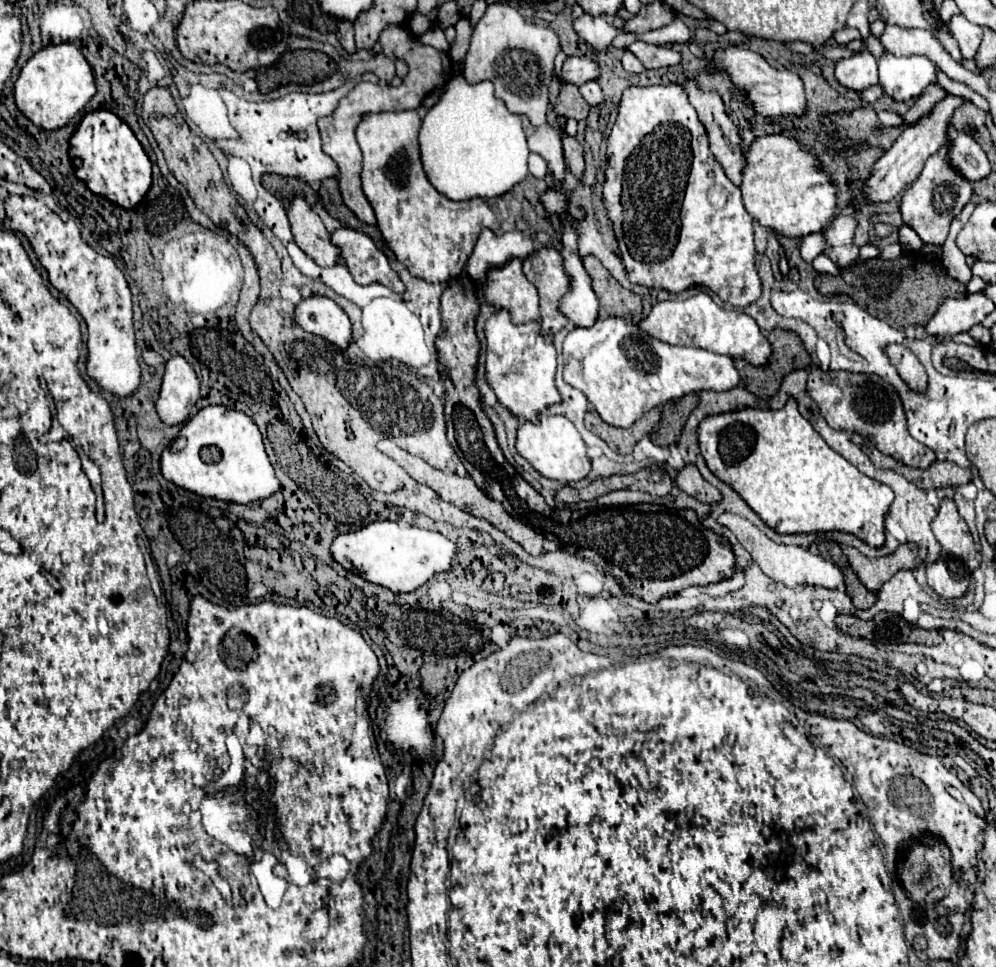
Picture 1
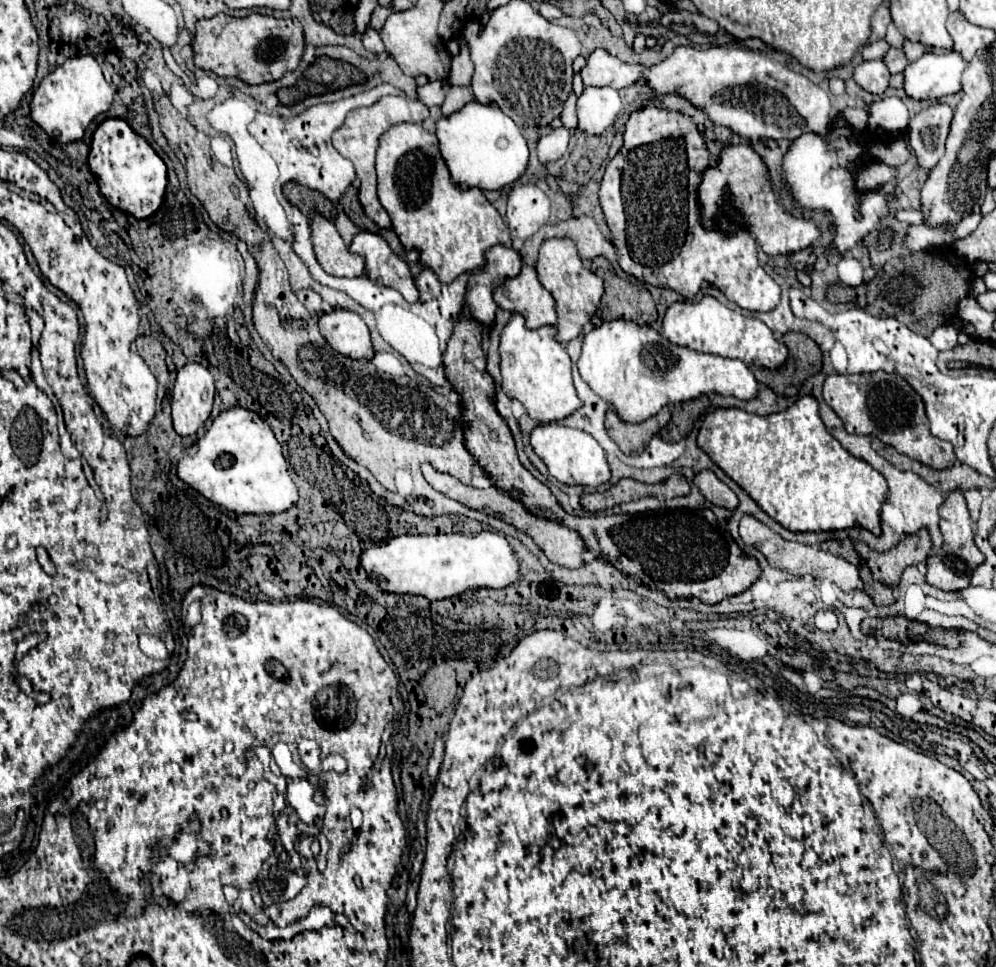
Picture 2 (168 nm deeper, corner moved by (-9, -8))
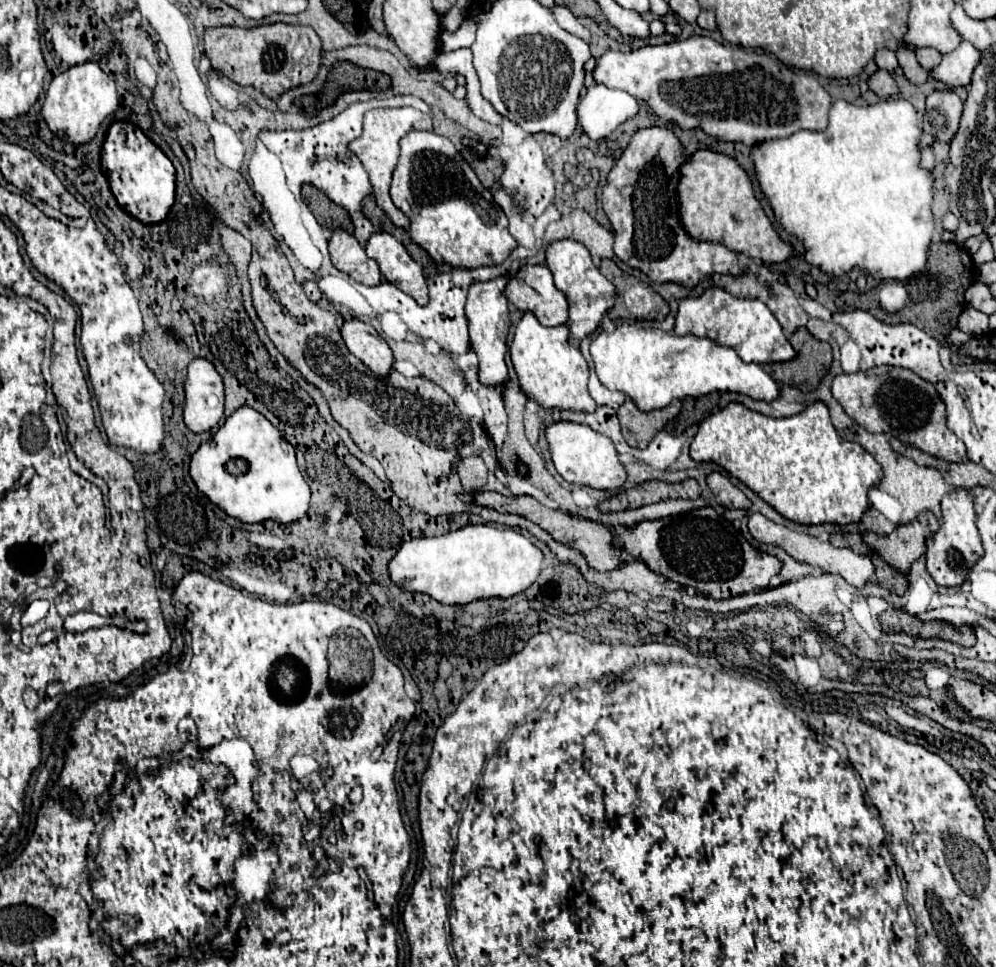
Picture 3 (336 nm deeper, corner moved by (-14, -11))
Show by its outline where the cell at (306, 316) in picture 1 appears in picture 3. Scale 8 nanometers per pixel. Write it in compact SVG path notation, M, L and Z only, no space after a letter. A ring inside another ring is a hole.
M348 319L342 325L342 337L350 353L356 355L376 375L384 375L384 377L390 375L394 363L392 349L372 325L360 319Z

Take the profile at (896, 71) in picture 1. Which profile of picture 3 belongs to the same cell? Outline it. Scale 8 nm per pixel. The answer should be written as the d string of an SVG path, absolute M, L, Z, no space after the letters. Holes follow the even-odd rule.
M962 41L958 49L946 53L942 57L942 63L932 71L934 77L942 81L946 87L958 87L970 83L970 77L978 63L980 63L980 51L972 43Z

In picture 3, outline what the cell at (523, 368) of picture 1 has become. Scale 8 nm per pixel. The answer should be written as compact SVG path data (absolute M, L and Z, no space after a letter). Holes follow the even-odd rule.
M526 311L522 321L516 325L514 341L510 347L510 357L520 379L522 391L546 409L574 409L574 411L594 411L596 403L588 393L588 363L580 349L568 341L568 325L544 327L538 323L536 315Z

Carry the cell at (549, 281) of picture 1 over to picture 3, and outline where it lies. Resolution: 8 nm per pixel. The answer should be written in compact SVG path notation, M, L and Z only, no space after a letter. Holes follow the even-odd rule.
M562 239L562 241L550 243L546 249L546 265L554 275L556 287L560 291L564 291L568 297L568 303L570 303L570 319L568 319L570 341L576 345L586 335L596 331L604 313L614 305L614 299L616 299L614 285L592 263L588 249L574 239Z

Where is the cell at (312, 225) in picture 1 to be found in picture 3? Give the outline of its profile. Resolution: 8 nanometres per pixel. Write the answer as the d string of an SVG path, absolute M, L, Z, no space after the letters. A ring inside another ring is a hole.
M336 229L330 239L330 257L338 271L346 273L358 283L364 285L378 285L382 283L382 275L378 271L378 263L370 259L364 247L356 241L354 235L346 233L344 229Z

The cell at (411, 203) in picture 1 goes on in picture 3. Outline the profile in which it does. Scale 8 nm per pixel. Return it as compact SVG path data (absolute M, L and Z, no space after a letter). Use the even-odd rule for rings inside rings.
M410 131L400 141L400 159L392 177L390 195L398 209L402 209L410 217L410 237L422 249L430 253L436 263L450 263L454 267L484 267L484 265L500 265L516 247L514 237L508 233L508 217L502 207L492 199L492 193L480 183L472 167L466 163L460 151L450 143L450 139L436 135L432 131Z

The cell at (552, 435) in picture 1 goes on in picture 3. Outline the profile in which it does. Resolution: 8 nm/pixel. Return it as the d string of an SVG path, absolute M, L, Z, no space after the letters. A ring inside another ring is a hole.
M558 421L546 429L546 441L552 453L552 461L556 471L574 485L588 485L592 489L618 489L626 481L624 465L618 459L616 447L612 439L590 429L584 423Z

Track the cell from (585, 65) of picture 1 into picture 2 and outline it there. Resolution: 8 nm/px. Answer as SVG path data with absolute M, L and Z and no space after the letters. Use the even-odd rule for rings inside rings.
M681 46L681 48L675 48L671 58L663 60L661 64L657 64L653 68L623 64L619 58L607 54L605 50L599 48L587 58L587 66L581 70L581 78L583 78L585 88L587 86L599 86L599 88L611 86L611 88L619 90L619 88L635 84L641 76L647 80L647 84L657 94L669 94L669 92L683 94L697 108L705 108L705 112L707 112L707 116L711 118L713 124L727 126L735 134L751 138L751 140L755 140L755 138L795 140L797 136L807 134L807 132L819 134L823 140L827 140L829 128L833 128L833 120L831 120L831 114L829 114L831 104L829 104L829 96L827 96L825 90L821 90L809 78L805 78L805 76L789 70L787 66L771 60L767 54L737 48L737 46L733 46L733 48L717 46L717 48L709 48L709 50L697 50L693 46Z

